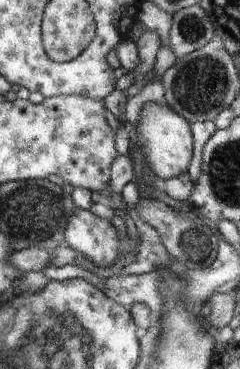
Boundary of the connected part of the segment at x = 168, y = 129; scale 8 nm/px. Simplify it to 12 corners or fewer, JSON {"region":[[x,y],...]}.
{"region":[[144,104],[137,127],[147,166],[167,180],[192,160],[188,121]]}

